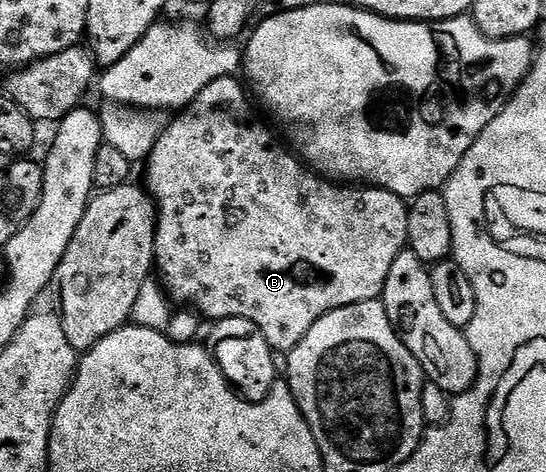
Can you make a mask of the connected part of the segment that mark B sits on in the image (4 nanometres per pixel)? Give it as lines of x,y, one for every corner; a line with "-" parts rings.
236,75
224,76
223,78
215,78
215,82
211,82
211,86
207,86
202,92
200,92
193,101
190,102
187,107
182,108
180,112
176,113
172,117
173,120
162,127
157,140
153,144
153,149
149,155
145,168
145,181
143,181
143,187
146,192
149,193
154,205
155,205
155,219
157,222
157,233
155,234
155,250
153,251
153,258
155,261
156,271
161,271
159,275
160,283
163,285
165,292
168,295
170,301
176,302
178,305
187,306
183,304
190,304
188,306
194,313
200,314
206,321
216,322
223,319
230,318
243,318
250,319
251,322
258,325
263,338
270,349
274,353
281,352
281,354
289,353
293,347
307,334
307,330
311,330
311,326
315,326
315,322
319,322
319,318
323,318
329,312
334,312
336,308
342,308
343,306
351,306
352,304
358,304
364,300
378,299
385,291
385,283
387,282
387,274
391,270
391,262
395,262
395,258
398,254
408,245
409,235
407,234
407,218
409,217
409,205
402,197
391,194
386,188
374,188
372,186
338,186
336,183
330,182
328,179
322,178
318,173
312,170
306,170
303,167
302,161
298,159
296,155
284,143
277,144
275,137
269,133
269,128
265,124
260,124
259,121
253,117
253,108
249,105
251,101
250,93
247,91
246,85
242,83
240,79
237,81

